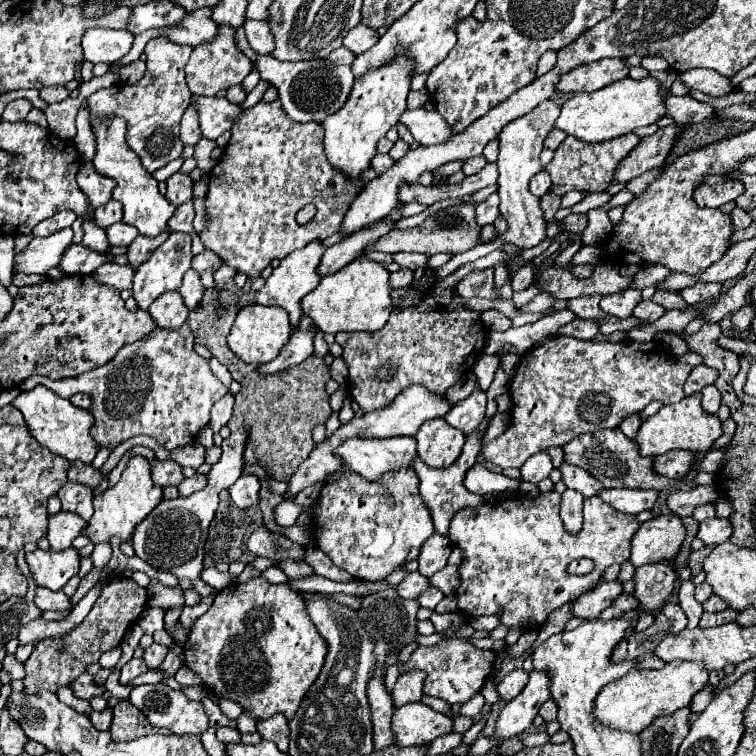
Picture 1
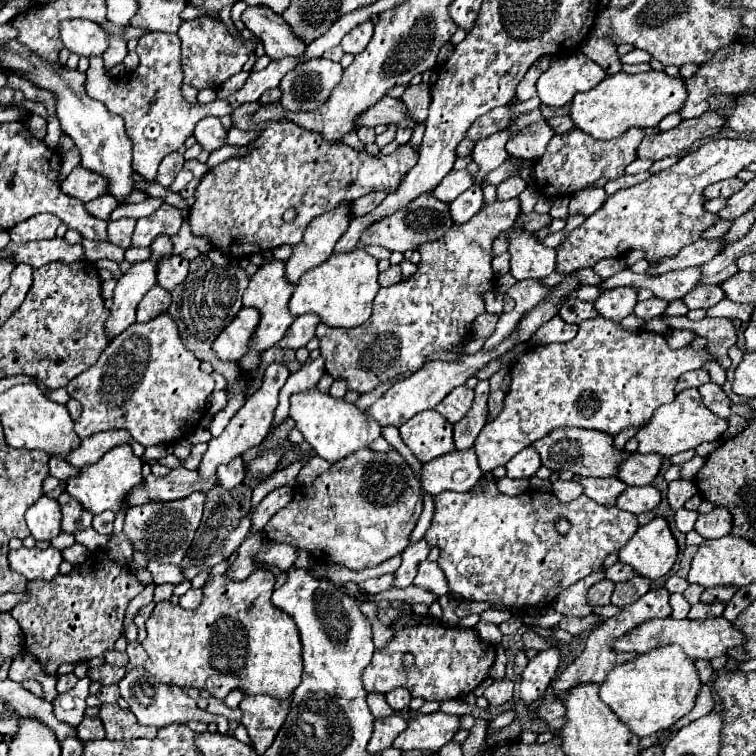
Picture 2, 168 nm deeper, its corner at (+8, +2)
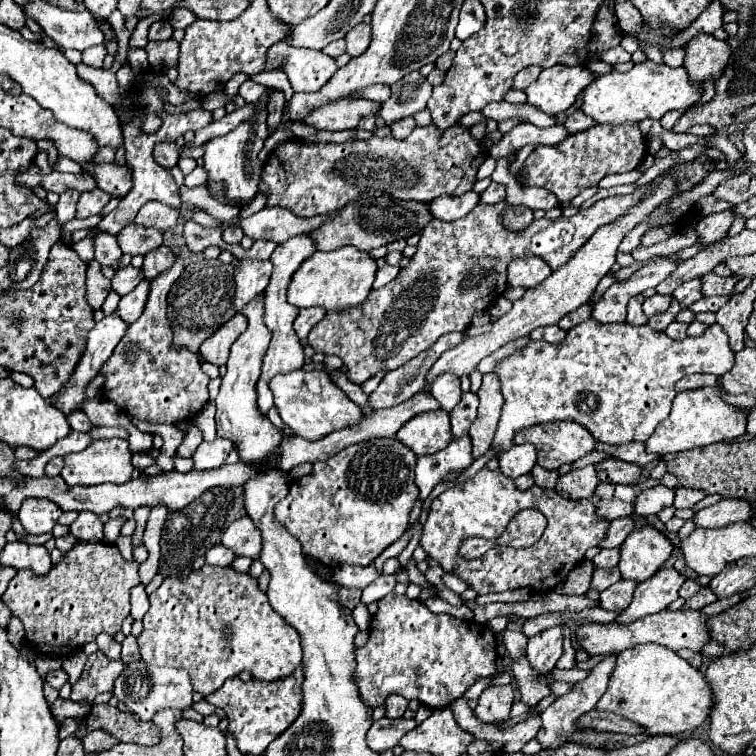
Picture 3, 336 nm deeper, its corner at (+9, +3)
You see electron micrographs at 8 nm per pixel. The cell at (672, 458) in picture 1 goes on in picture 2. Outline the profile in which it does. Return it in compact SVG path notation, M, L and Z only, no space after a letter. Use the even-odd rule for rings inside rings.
M632 454L624 464L620 464L620 472L616 474L628 486L644 486L646 482L652 484L654 476L662 466L662 456L656 454Z

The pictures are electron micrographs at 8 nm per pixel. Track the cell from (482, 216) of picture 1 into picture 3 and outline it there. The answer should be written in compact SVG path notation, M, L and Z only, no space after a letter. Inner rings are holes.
M467 191L459 197L443 195L431 201L431 213L441 221L457 221L465 217L477 205L479 205L479 193L475 191Z

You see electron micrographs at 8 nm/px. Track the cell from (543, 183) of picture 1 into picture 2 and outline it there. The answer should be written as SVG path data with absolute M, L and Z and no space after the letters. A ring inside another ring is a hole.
M512 176L512 178L504 180L502 184L498 184L498 188L496 188L496 200L510 200L514 196L520 196L526 186L528 184L520 176Z

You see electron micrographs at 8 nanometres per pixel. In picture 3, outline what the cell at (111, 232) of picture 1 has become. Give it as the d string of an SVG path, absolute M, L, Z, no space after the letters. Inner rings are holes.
M131 223L117 235L117 241L123 253L145 255L163 243L163 233L151 227L139 227Z

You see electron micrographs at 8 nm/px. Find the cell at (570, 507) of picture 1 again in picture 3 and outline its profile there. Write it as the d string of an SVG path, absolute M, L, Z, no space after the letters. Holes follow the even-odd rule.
M587 465L577 471L569 471L557 479L555 491L563 497L591 497L599 483L595 465Z

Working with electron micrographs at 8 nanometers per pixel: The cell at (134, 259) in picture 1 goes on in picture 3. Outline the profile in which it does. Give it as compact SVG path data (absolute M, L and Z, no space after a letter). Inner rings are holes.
M151 201L147 205L143 205L135 217L135 225L143 225L143 227L153 227L159 231L167 231L173 229L177 225L181 211L175 207L169 207L165 203L159 201Z

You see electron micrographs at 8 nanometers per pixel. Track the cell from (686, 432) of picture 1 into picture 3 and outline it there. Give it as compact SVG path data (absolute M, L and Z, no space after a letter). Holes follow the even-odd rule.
M717 387L681 391L673 399L673 409L671 409L669 417L663 423L659 423L659 427L653 431L653 435L645 441L645 451L663 457L667 453L705 447L705 445L711 445L711 443L717 443L723 439L733 439L733 437L745 435L745 423L747 423L747 415L743 411L739 411L737 407L727 405L719 397Z

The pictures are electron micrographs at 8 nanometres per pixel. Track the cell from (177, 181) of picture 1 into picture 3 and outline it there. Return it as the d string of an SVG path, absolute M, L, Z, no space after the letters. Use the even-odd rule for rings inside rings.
M159 143L159 147L155 147L155 161L165 169L175 167L179 161L177 145L175 143Z

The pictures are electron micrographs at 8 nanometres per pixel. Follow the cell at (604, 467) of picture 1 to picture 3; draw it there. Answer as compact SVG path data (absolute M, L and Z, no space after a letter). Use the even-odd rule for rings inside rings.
M575 421L547 423L529 427L515 437L515 445L531 443L537 447L537 463L545 469L559 469L593 453L597 439Z

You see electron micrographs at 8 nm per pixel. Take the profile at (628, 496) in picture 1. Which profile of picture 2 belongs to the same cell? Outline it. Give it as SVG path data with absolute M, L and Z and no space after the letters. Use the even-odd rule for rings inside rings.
M630 486L626 488L620 496L618 496L618 508L632 512L632 514L640 514L640 512L648 512L654 510L662 500L662 494L658 488L654 486Z

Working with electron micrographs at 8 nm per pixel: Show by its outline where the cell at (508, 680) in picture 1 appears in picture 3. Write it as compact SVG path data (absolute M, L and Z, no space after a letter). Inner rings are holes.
M511 685L489 687L481 693L479 705L475 707L475 715L485 723L509 719L513 697L515 697L515 691L513 691Z

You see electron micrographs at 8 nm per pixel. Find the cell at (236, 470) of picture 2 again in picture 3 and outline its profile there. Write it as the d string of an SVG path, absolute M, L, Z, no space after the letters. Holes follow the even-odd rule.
M217 437L211 443L203 441L197 447L197 451L193 453L195 469L217 469L217 467L221 467L231 449L233 449L233 443L229 439L223 439L223 437Z

